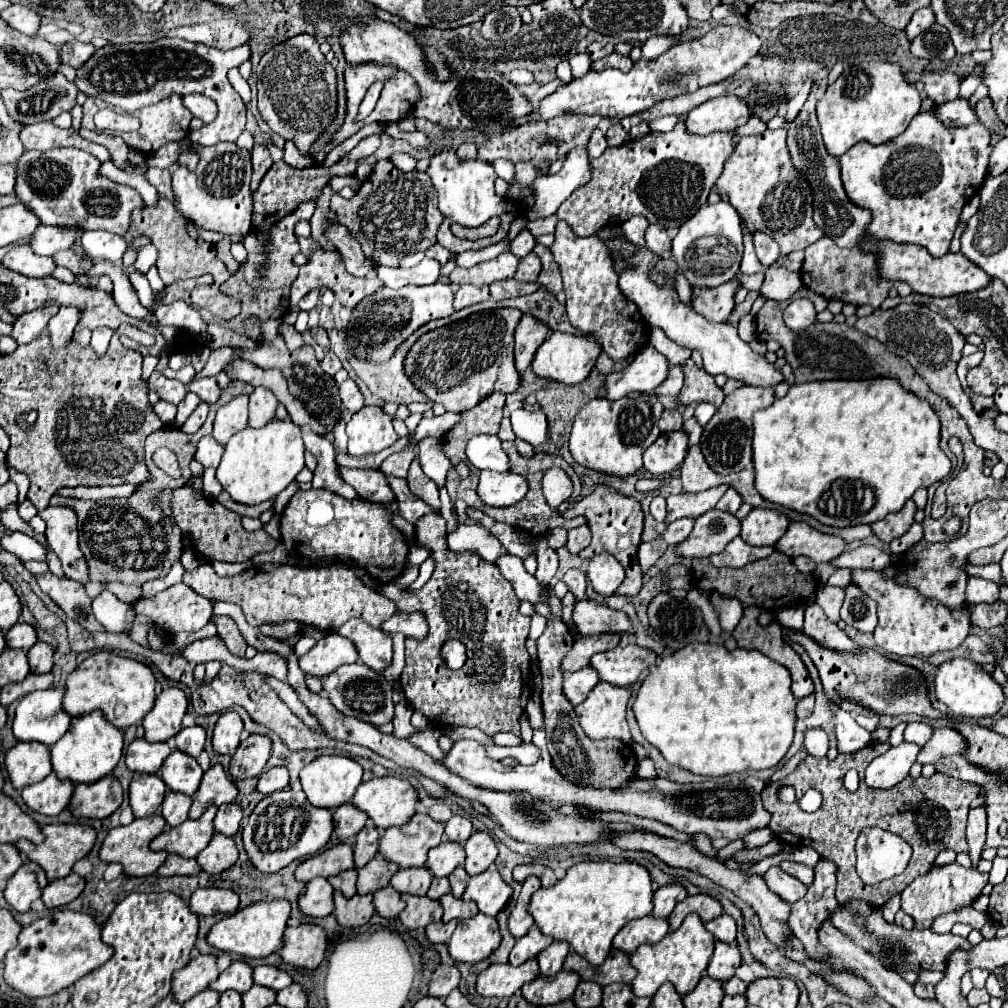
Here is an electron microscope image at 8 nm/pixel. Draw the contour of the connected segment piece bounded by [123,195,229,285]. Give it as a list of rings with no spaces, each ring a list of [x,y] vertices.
[[[159,195],[159,201],[157,201],[155,207],[143,205],[143,207],[139,207],[131,213],[131,225],[129,225],[129,231],[125,233],[125,241],[129,243],[129,249],[125,251],[123,267],[129,267],[129,265],[135,263],[137,249],[133,249],[133,239],[137,239],[139,235],[149,237],[151,243],[157,247],[159,255],[157,255],[155,267],[157,267],[165,285],[171,285],[179,279],[199,277],[199,275],[205,275],[205,273],[211,273],[219,285],[229,279],[227,267],[223,265],[223,261],[217,259],[215,245],[203,241],[199,237],[197,229],[187,219],[181,219],[181,215],[177,215],[177,211],[173,211],[173,203],[169,199],[165,199],[163,195]]]

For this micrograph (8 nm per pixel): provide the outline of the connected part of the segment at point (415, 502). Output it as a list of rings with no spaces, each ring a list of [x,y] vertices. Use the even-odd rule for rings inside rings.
[[[387,477],[387,483],[391,487],[391,491],[395,493],[395,499],[399,503],[399,511],[403,518],[411,524],[415,524],[415,521],[419,517],[423,517],[432,512],[431,507],[427,507],[421,499],[417,499],[411,491],[409,491],[409,485],[405,479],[397,479],[397,477]]]

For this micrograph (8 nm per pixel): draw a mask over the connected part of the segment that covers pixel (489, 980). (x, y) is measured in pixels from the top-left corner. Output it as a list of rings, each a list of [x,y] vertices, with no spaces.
[[[529,959],[519,967],[509,963],[489,965],[477,977],[477,993],[481,997],[511,997],[521,985],[539,977],[537,959]]]

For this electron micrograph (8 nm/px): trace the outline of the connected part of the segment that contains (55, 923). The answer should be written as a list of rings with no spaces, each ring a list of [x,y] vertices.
[[[53,911],[47,917],[23,927],[19,945],[5,955],[5,983],[27,997],[47,997],[71,987],[77,979],[91,973],[107,959],[113,949],[101,943],[99,925],[85,913]]]

